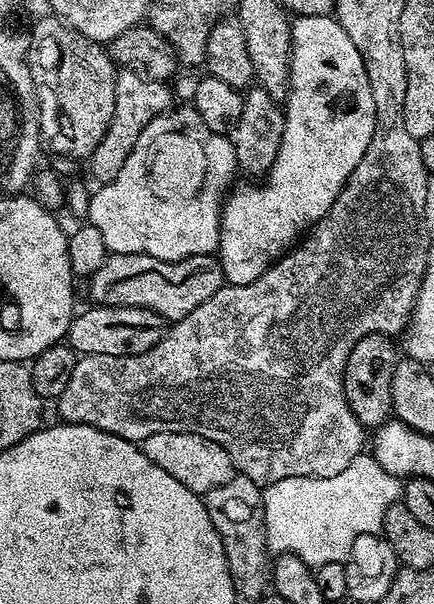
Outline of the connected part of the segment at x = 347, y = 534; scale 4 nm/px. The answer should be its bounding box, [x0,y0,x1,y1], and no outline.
[262,453,404,569]

